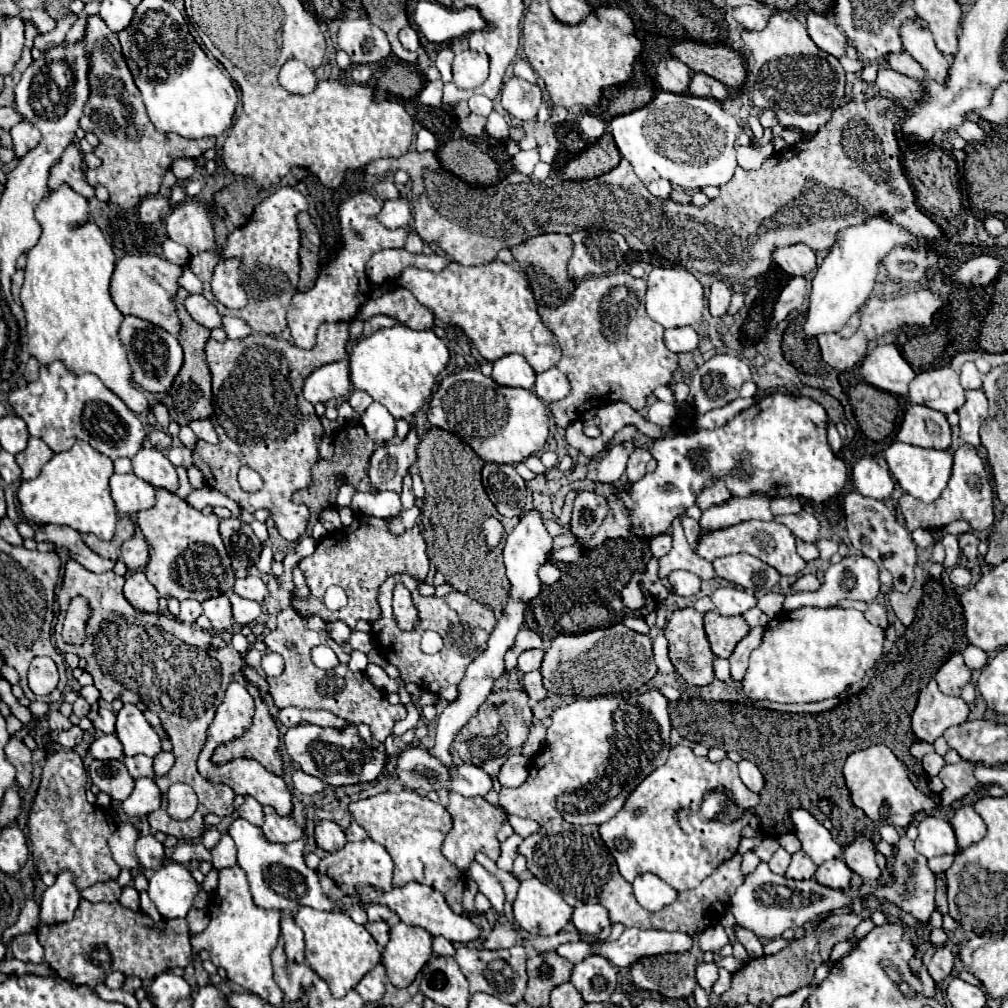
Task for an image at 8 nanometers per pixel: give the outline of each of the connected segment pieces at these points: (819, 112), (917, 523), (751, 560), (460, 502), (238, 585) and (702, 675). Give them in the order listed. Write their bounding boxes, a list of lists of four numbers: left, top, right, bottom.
[[741,13,845,131],[899,445,993,531],[713,553,781,595],[417,429,519,613],[233,575,267,603],[663,607,715,685]]

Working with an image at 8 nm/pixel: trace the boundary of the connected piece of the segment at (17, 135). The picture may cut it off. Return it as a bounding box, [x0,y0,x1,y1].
[11,121,39,159]

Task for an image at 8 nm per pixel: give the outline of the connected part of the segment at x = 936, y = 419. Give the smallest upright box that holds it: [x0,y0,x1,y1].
[897,405,951,449]

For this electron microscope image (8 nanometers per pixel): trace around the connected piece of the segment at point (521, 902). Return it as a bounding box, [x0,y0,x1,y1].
[513,877,573,935]

